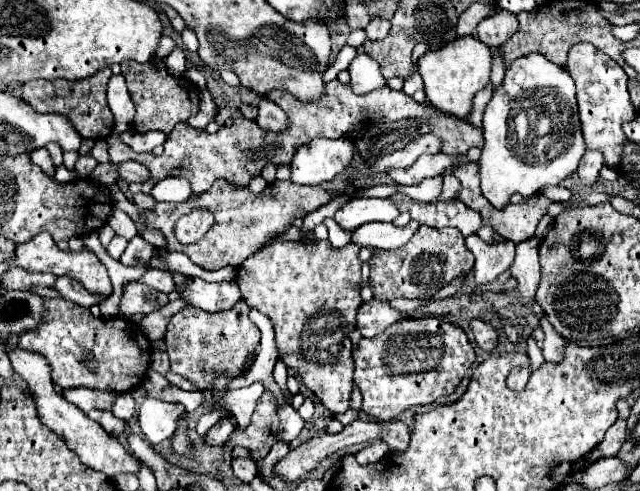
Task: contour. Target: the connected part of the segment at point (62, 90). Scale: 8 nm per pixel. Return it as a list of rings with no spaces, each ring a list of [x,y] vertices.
[[[99,70],[97,74],[93,74],[91,78],[85,80],[31,80],[27,84],[23,84],[23,100],[33,106],[37,112],[59,112],[65,114],[71,122],[73,128],[83,136],[83,138],[93,138],[93,140],[105,140],[107,134],[113,132],[113,114],[107,106],[107,82],[111,78],[111,70]]]

